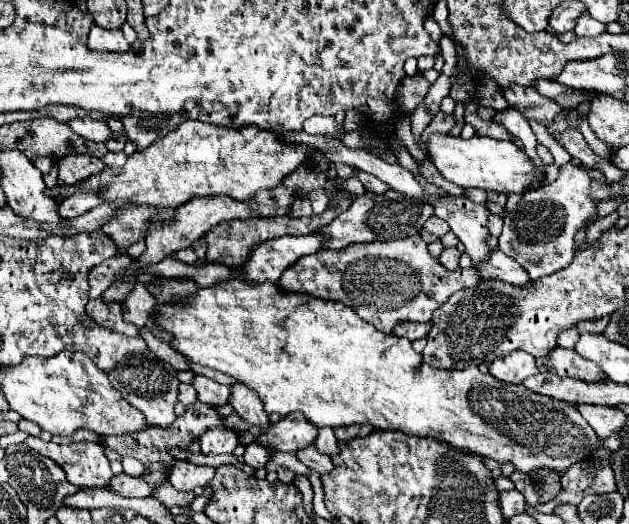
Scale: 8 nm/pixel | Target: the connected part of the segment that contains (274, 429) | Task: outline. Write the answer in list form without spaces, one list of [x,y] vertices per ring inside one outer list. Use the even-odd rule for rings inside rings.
[[[287,414],[277,424],[271,424],[265,434],[259,434],[255,442],[275,452],[297,452],[313,444],[317,438],[315,426],[303,418],[303,414]]]

